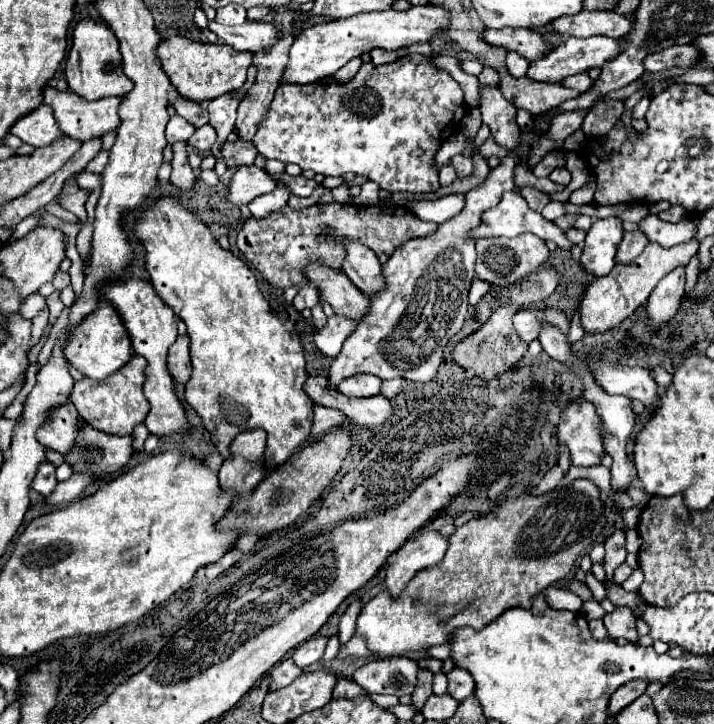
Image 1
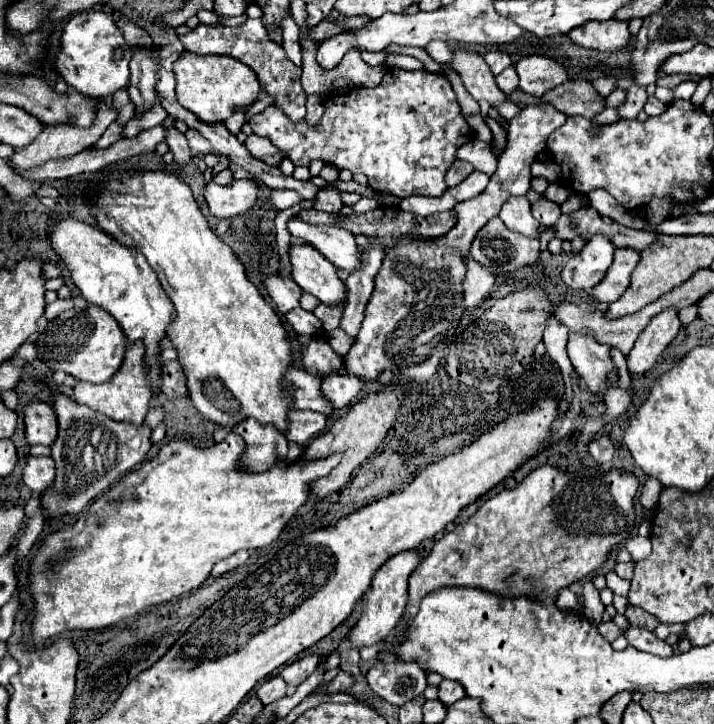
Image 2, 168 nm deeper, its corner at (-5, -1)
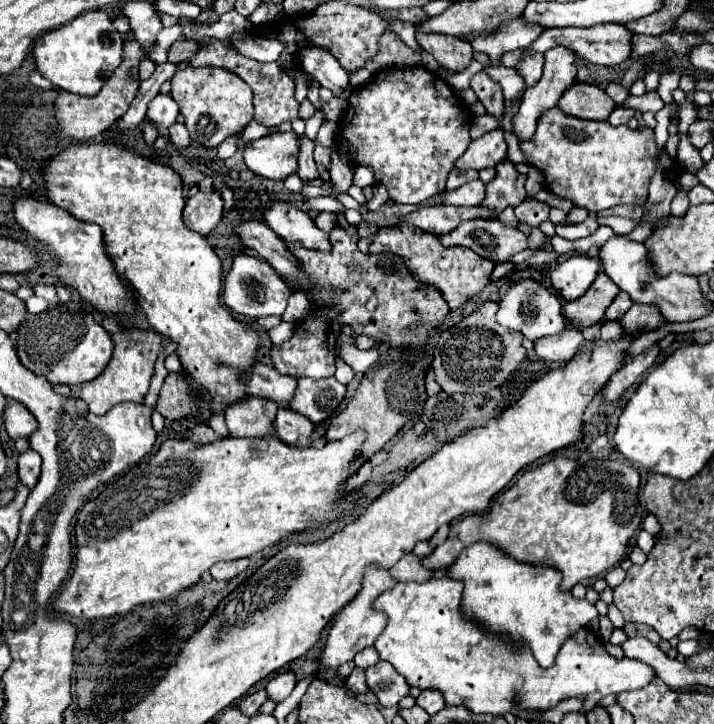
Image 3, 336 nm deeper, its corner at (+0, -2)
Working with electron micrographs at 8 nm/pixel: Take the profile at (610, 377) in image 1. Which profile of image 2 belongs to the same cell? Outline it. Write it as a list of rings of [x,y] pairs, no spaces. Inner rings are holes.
[[[570,332],[566,352],[576,374],[586,380],[588,390],[606,390],[606,378],[610,378],[614,384],[618,382],[616,366],[610,360],[610,346],[598,344],[592,336]]]

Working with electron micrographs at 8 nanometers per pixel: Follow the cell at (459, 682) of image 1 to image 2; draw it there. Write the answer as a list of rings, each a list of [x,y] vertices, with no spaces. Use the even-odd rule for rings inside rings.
[[[442,680],[440,686],[438,686],[438,700],[444,704],[444,706],[450,706],[458,700],[462,700],[466,694],[464,694],[464,688],[454,682],[454,680]]]

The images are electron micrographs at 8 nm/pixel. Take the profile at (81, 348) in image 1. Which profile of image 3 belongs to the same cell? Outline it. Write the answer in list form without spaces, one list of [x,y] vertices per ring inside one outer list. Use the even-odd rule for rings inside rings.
[[[53,305],[21,323],[17,331],[17,355],[21,363],[37,375],[47,377],[53,385],[81,385],[93,381],[105,371],[113,355],[111,335],[83,309],[69,311],[67,305]]]

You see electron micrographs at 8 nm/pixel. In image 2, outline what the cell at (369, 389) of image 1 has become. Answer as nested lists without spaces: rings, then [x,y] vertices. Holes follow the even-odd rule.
[[[330,374],[322,380],[322,398],[332,404],[334,410],[348,406],[364,388],[364,382],[350,374]]]

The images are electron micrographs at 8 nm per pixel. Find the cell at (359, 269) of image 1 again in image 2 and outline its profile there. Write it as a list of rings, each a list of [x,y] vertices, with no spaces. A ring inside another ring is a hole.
[[[300,218],[288,220],[288,232],[312,248],[316,248],[324,258],[328,258],[336,268],[354,272],[362,266],[362,258],[354,236],[338,226],[312,226]]]

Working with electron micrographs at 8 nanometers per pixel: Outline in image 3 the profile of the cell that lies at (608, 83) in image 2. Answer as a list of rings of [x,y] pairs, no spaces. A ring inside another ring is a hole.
[[[609,83],[607,87],[605,87],[605,93],[619,105],[619,103],[623,103],[625,101],[625,97],[629,97],[629,91],[621,85],[621,83]]]

